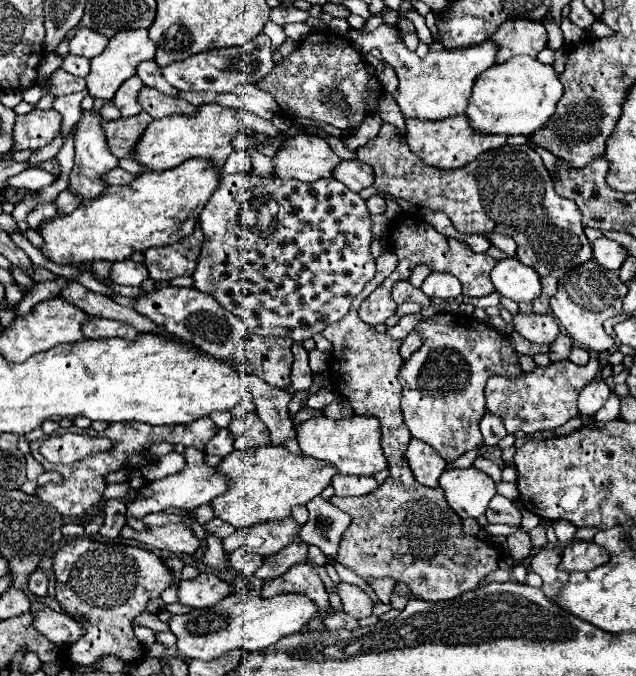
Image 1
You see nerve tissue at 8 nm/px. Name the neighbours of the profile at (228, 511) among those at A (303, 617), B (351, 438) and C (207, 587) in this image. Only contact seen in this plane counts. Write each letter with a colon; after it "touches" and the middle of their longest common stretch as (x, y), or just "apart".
A: apart
B: touches (322, 459)
C: apart

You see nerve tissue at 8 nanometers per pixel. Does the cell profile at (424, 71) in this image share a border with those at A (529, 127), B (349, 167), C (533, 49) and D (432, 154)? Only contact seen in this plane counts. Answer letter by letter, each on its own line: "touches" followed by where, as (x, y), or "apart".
A: touches (474, 84)
B: apart
C: touches (499, 48)
D: touches (435, 119)

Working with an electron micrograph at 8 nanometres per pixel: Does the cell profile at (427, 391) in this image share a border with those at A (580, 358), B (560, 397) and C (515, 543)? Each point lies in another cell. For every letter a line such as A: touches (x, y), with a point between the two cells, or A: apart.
A: apart
B: touches (490, 378)
C: apart

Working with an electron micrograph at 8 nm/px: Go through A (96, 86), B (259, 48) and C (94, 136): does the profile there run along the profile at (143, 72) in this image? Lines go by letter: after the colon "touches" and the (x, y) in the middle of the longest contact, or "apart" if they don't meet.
A: touches (142, 61)
B: touches (166, 80)
C: apart

